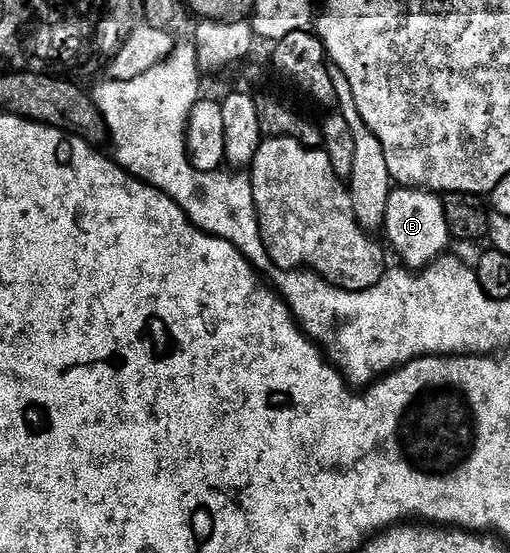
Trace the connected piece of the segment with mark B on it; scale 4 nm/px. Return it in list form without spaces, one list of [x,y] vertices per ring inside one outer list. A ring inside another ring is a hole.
[[[396,187],[391,190],[383,232],[395,253],[400,257],[399,262],[409,270],[419,271],[429,267],[447,252],[449,248],[447,245],[452,241],[446,221],[443,198],[437,192],[425,191],[422,188]]]

